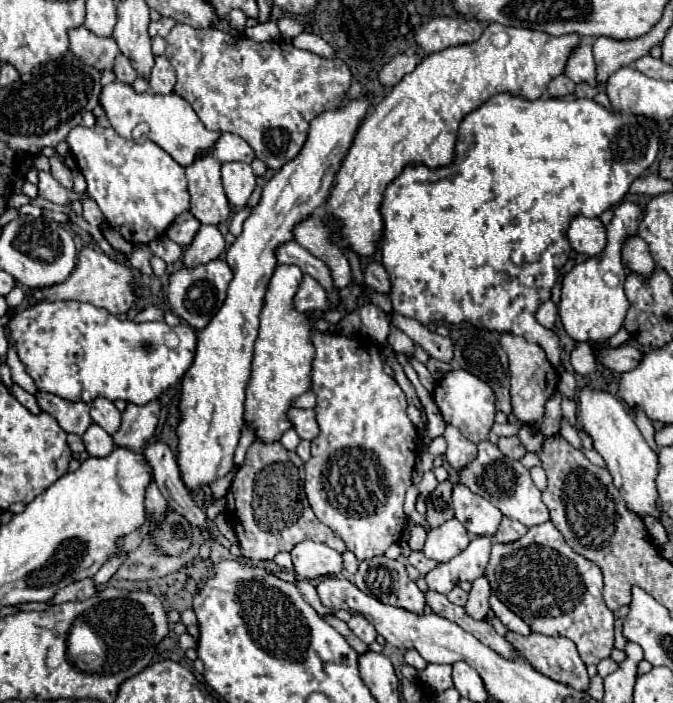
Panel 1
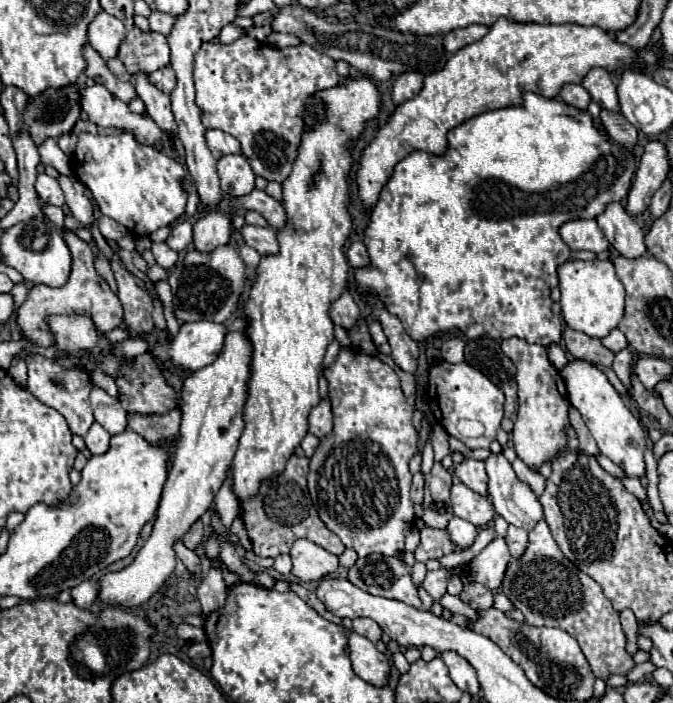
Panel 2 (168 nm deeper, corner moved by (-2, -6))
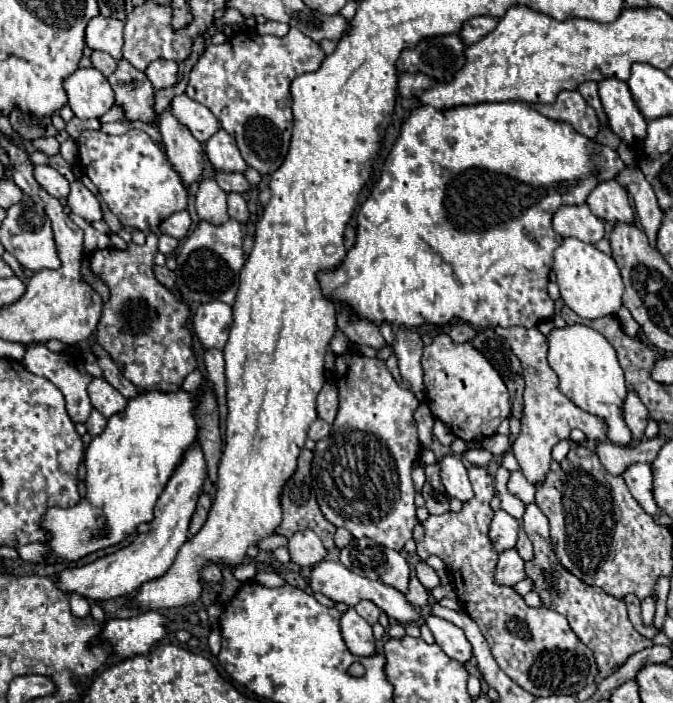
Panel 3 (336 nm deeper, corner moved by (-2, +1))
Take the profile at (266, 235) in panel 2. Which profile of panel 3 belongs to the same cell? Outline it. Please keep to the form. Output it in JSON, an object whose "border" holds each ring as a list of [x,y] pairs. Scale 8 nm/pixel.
{"border":[[[228,193],[228,215],[234,217],[238,223],[248,223],[248,209],[246,201],[240,193]]]}

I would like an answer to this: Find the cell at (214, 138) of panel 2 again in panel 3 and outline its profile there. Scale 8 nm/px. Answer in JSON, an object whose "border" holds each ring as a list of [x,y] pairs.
{"border":[[[186,93],[176,95],[176,97],[172,99],[172,103],[170,103],[170,113],[172,113],[182,125],[186,125],[186,127],[192,131],[192,135],[194,135],[198,141],[202,141],[202,143],[206,143],[206,141],[220,129],[218,119],[210,113],[210,109],[206,109],[206,107],[200,105],[200,103],[196,103],[196,101],[190,99]]]}

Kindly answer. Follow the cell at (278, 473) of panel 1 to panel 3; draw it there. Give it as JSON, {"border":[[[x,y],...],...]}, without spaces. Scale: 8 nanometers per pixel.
{"border":[[[304,449],[298,457],[298,469],[290,477],[282,493],[282,511],[284,519],[278,525],[276,533],[292,537],[296,531],[312,529],[324,543],[326,549],[334,547],[334,525],[326,521],[322,515],[316,497],[310,495],[310,465],[312,465],[312,451]]]}

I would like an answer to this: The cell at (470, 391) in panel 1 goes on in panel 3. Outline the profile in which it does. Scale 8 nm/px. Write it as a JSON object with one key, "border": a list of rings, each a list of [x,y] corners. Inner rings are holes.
{"border":[[[446,333],[436,335],[432,343],[424,347],[422,369],[430,411],[448,425],[454,437],[460,437],[466,443],[482,441],[494,435],[502,419],[510,415],[510,395],[502,377],[472,343],[456,343]],[[496,408],[500,409],[498,417]]]}

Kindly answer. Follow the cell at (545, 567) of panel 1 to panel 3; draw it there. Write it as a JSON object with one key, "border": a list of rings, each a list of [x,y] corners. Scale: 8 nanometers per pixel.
{"border":[[[536,503],[526,505],[526,513],[522,517],[522,527],[534,545],[534,559],[526,563],[526,575],[534,581],[534,591],[542,597],[542,601],[548,609],[562,613],[570,621],[572,631],[594,653],[594,659],[600,669],[600,675],[598,675],[600,679],[614,673],[614,665],[624,665],[626,659],[630,655],[634,655],[636,651],[642,651],[646,647],[654,645],[652,639],[642,637],[634,629],[634,625],[628,619],[624,601],[610,597],[608,593],[604,593],[598,587],[582,585],[582,581],[578,581],[578,577],[574,577],[572,573],[566,573],[566,569],[562,569],[558,565],[558,561],[554,557],[552,543],[550,543],[550,535],[548,535],[546,515],[538,509]]]}

